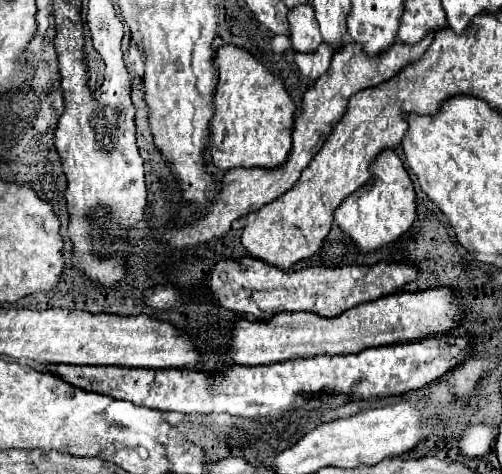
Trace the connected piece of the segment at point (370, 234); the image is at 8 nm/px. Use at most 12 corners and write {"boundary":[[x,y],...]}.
{"boundary":[[385,150],[371,182],[335,210],[359,252],[397,242],[417,218],[401,158]]}

